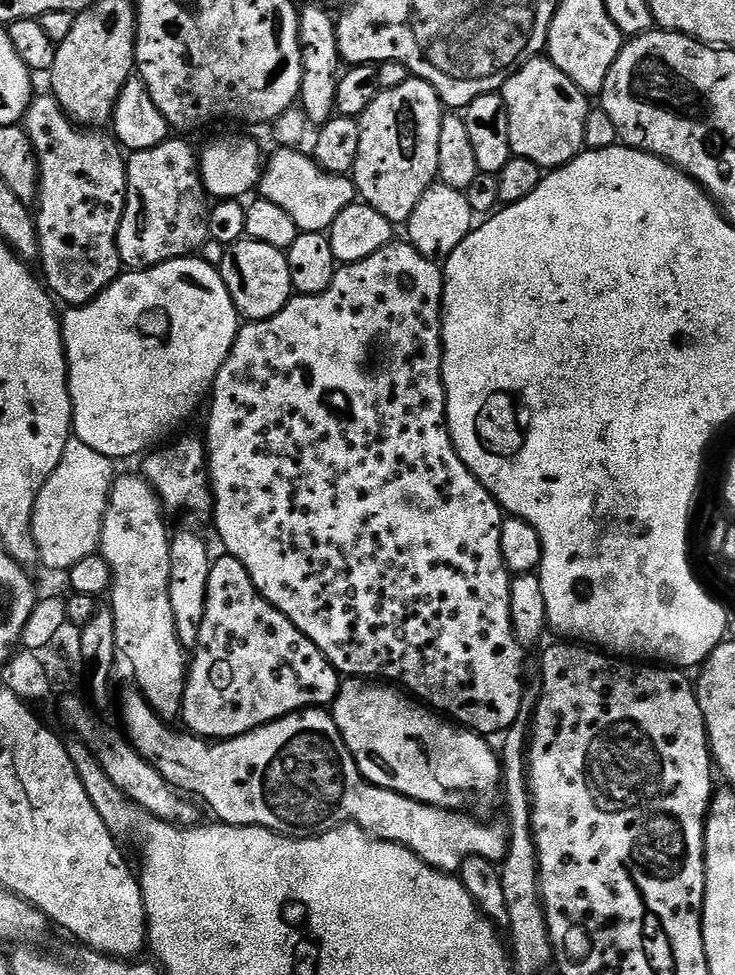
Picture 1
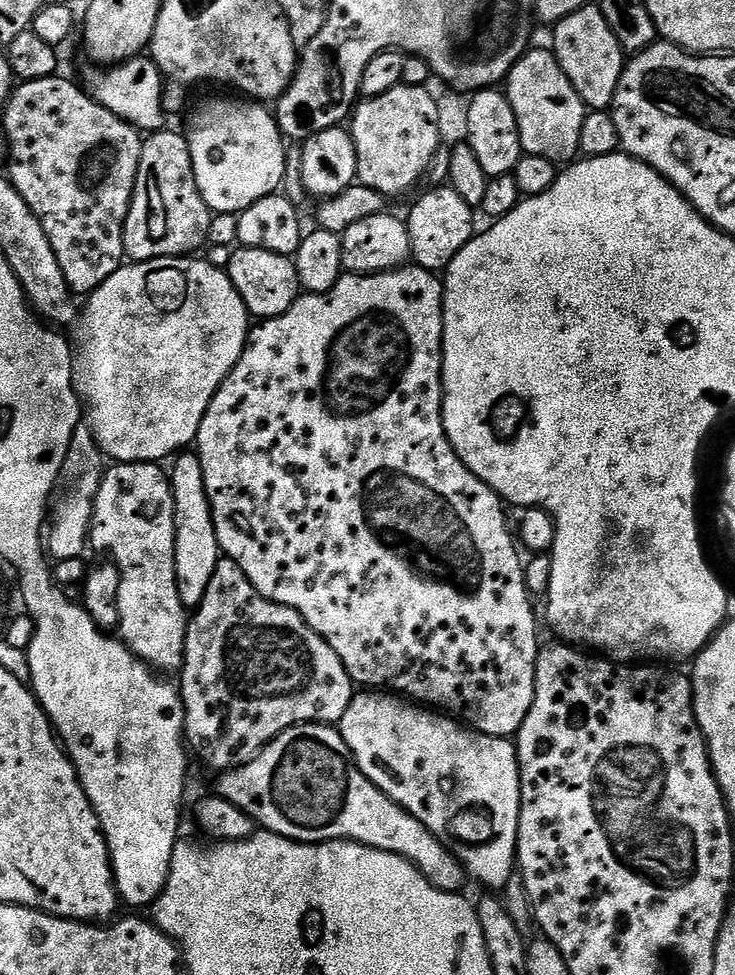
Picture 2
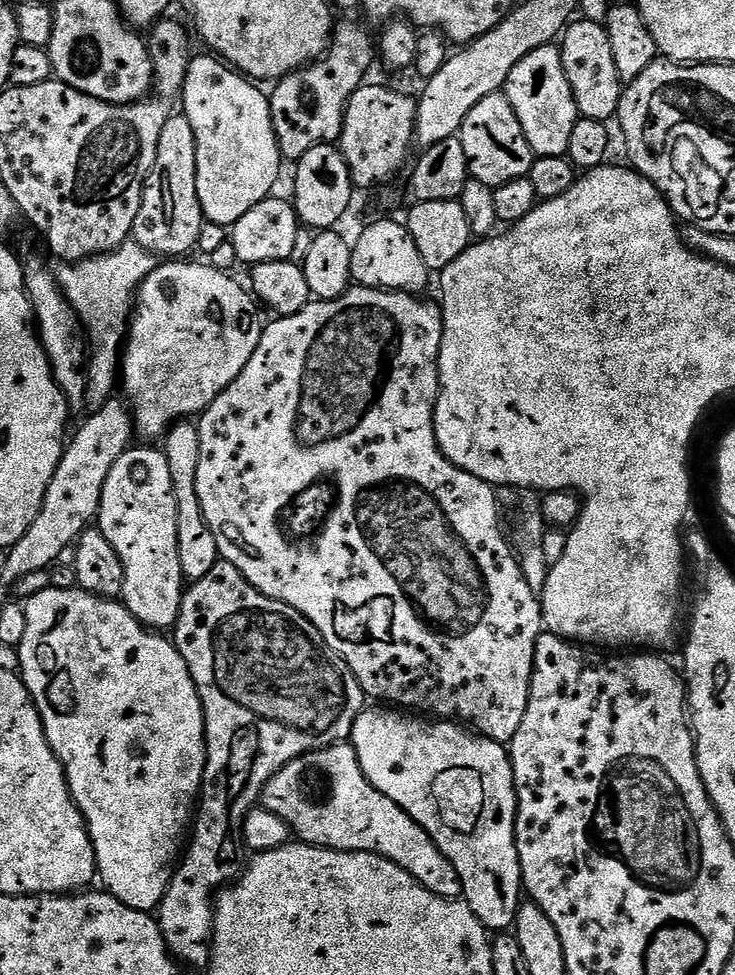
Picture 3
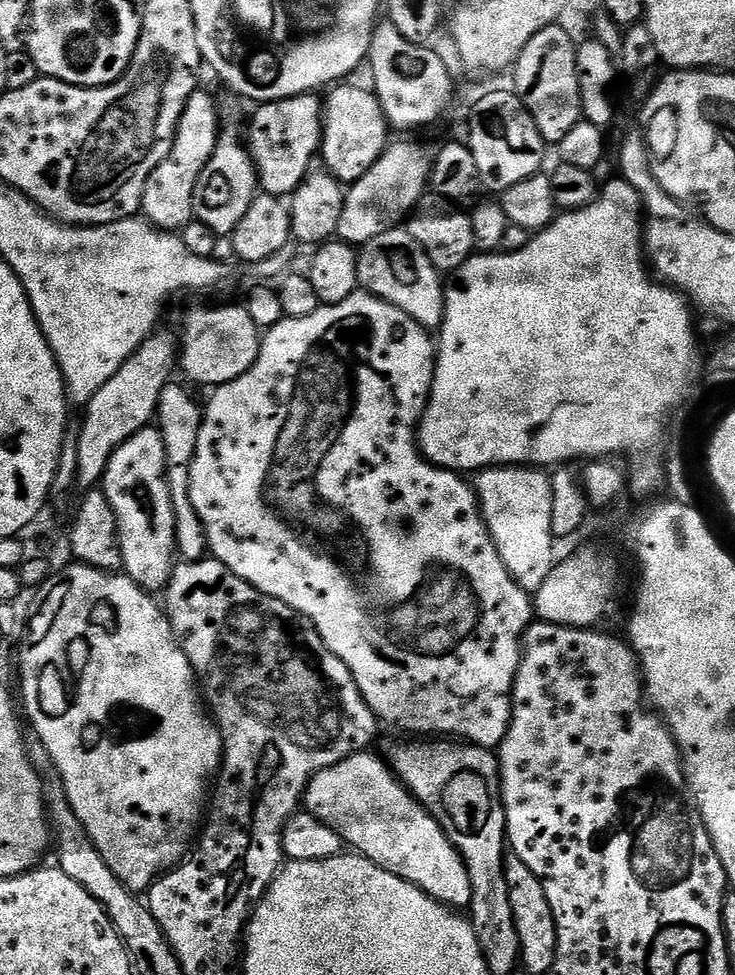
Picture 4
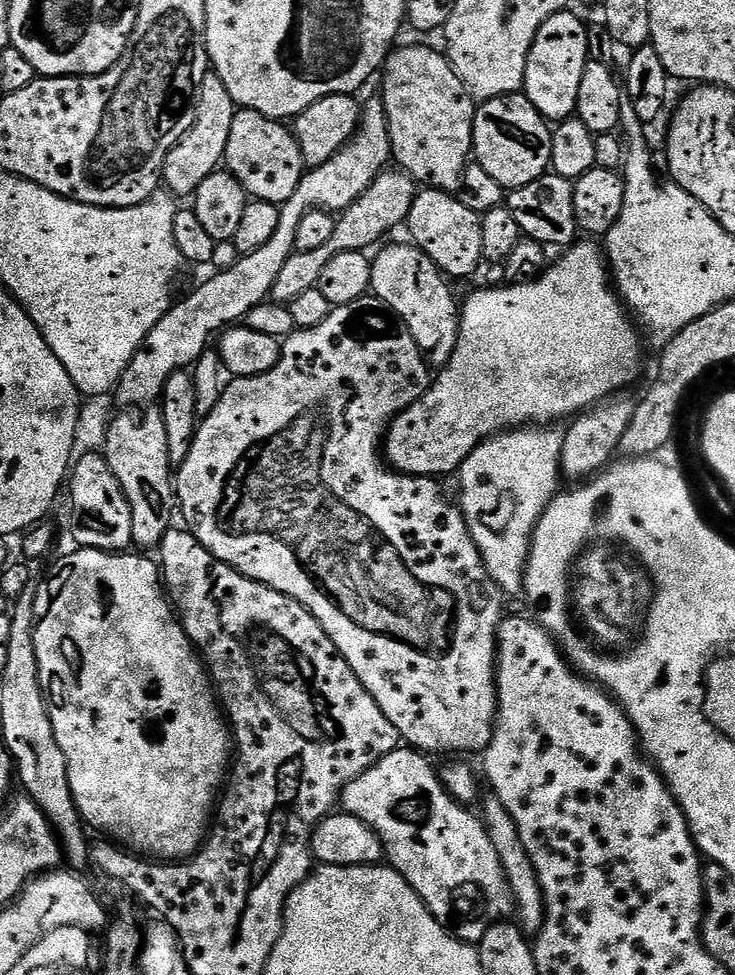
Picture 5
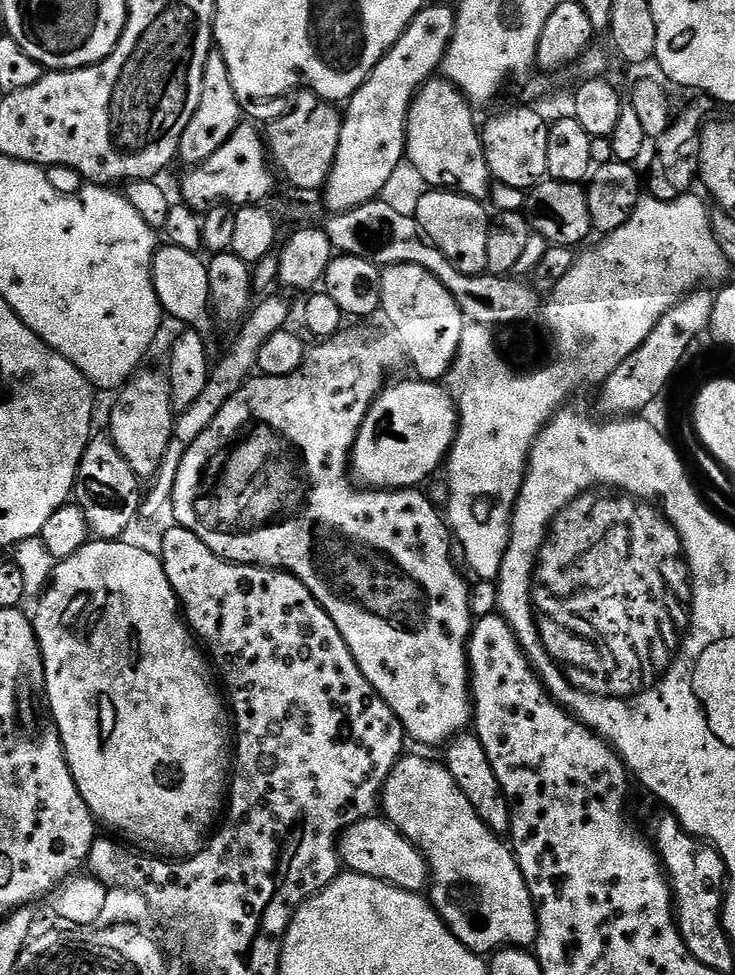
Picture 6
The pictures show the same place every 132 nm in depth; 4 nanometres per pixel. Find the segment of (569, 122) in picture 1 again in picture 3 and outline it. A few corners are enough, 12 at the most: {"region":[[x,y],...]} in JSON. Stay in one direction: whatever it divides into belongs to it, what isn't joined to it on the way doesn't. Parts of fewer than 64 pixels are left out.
{"region":[[559,47],[526,54],[506,95],[537,156],[567,157],[581,114]]}

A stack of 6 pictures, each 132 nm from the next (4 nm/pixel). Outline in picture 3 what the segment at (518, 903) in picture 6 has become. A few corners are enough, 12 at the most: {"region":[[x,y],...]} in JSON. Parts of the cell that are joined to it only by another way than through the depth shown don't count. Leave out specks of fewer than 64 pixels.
{"region":[[351,743],[282,766],[262,807],[297,841],[393,860],[436,896],[454,866]]}

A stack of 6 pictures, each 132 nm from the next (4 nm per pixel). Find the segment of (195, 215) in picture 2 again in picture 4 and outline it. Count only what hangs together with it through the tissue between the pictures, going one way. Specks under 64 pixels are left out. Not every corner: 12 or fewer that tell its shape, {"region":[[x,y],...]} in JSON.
{"region":[[190,94],[170,154],[146,182],[148,223],[180,230],[215,152],[215,98]]}

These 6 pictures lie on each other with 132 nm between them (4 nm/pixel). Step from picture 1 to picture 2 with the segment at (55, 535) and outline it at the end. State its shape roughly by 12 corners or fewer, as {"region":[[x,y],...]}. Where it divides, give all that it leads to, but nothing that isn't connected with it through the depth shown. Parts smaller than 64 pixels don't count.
{"region":[[87,427],[64,460],[65,486],[50,512],[53,561],[89,543],[92,501],[106,471]]}

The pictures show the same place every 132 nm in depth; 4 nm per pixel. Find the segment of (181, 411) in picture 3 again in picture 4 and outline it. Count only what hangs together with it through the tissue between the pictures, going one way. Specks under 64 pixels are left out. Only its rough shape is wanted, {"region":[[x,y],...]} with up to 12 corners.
{"region":[[247,307],[192,308],[178,364],[196,384],[246,374],[262,329]]}

